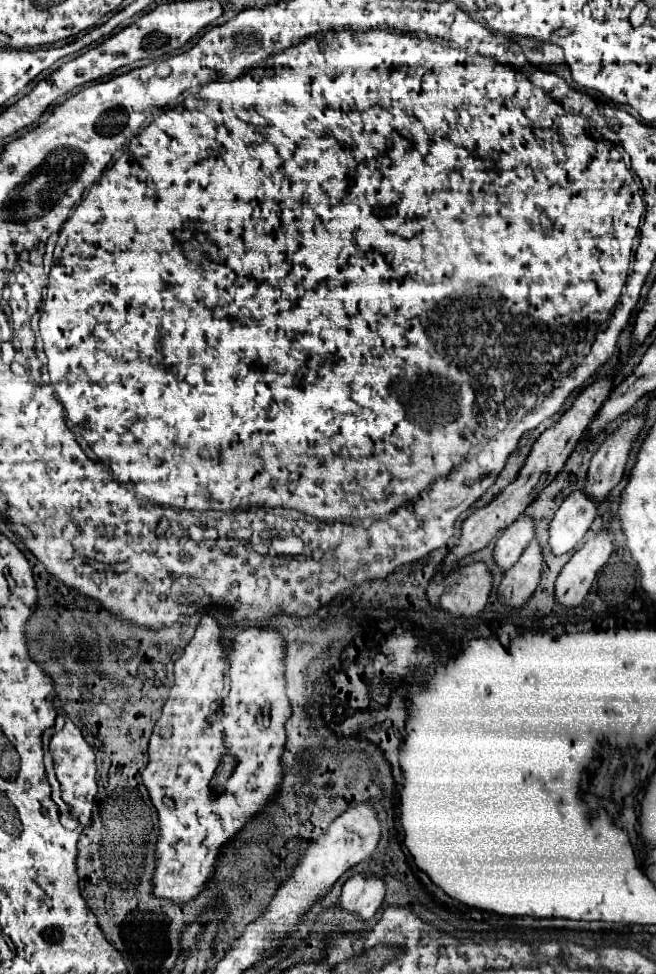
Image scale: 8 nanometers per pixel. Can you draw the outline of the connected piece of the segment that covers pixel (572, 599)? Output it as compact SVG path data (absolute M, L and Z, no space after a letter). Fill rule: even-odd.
M601 531L577 549L555 581L555 603L565 609L577 607L589 593L599 567L609 559L611 551L613 537L609 531Z

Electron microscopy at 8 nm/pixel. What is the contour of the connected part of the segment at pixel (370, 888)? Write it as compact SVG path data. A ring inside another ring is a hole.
M351 875L341 893L341 907L363 917L371 919L375 911L381 907L385 897L385 881L379 877L367 877L367 875Z

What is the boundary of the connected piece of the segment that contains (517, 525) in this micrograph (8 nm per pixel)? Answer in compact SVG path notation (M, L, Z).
M521 515L513 525L509 525L507 529L501 531L501 535L495 543L495 549L493 549L493 563L501 571L511 569L533 537L535 537L533 521L525 515Z

